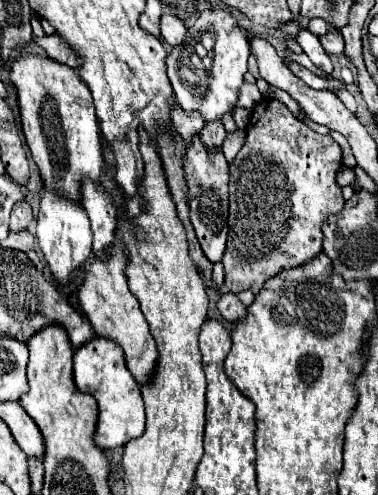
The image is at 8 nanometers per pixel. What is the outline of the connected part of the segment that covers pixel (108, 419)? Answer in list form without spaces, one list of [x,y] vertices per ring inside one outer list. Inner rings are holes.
[[[94,338],[82,348],[74,352],[74,382],[78,390],[92,394],[98,402],[100,416],[98,416],[98,430],[96,430],[96,444],[106,450],[106,448],[116,448],[124,446],[128,440],[134,440],[142,436],[144,432],[144,404],[142,404],[142,394],[140,386],[128,372],[124,364],[124,354],[122,348],[110,340],[104,338]]]

